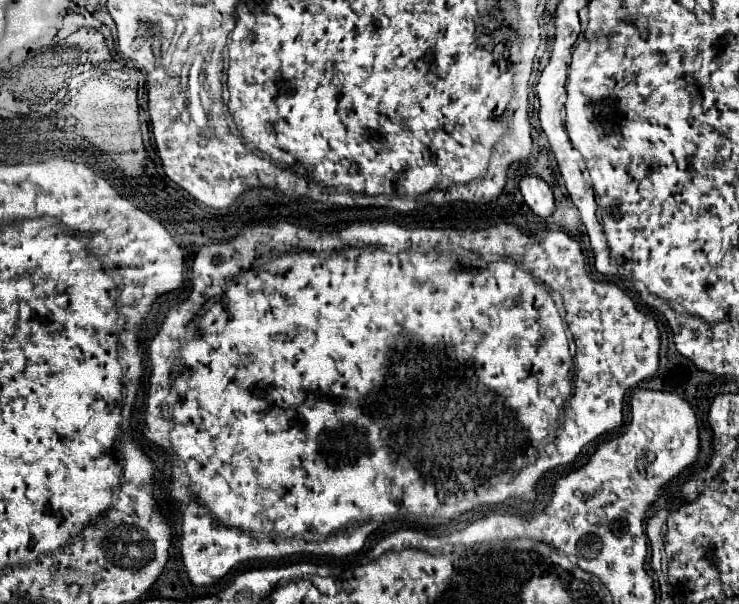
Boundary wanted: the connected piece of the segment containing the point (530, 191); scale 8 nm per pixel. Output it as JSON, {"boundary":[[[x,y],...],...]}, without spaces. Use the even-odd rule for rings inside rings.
{"boundary":[[[532,176],[532,178],[522,178],[520,180],[520,192],[526,200],[526,204],[530,206],[530,210],[534,214],[538,214],[540,218],[548,218],[552,216],[554,212],[554,196],[552,196],[552,190],[548,188],[548,184],[538,178],[538,176]]]}

